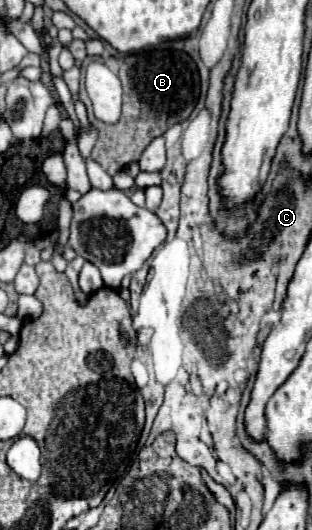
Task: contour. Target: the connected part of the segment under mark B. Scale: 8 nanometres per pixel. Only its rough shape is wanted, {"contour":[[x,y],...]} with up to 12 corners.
{"contour":[[170,44],[100,58],[124,82],[116,124],[92,158],[114,176],[184,122],[200,96],[194,60]]}

